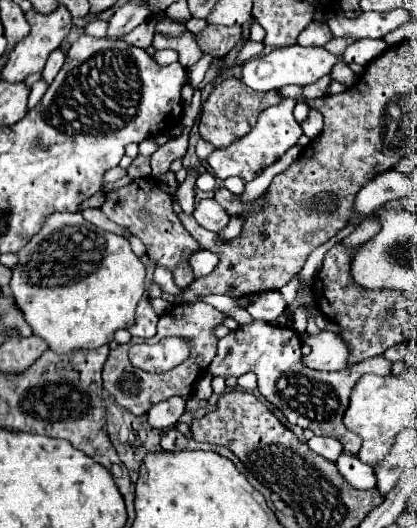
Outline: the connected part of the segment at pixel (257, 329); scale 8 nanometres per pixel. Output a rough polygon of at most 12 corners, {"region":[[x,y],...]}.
{"region":[[264,321],[218,341],[210,375],[254,373],[258,391],[296,425],[358,455],[344,423],[370,357],[326,373],[300,363],[294,329]]}

